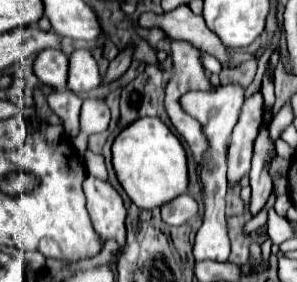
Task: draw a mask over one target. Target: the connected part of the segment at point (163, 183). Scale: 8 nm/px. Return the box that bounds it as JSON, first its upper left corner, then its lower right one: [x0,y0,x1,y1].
[113,117,189,209]

